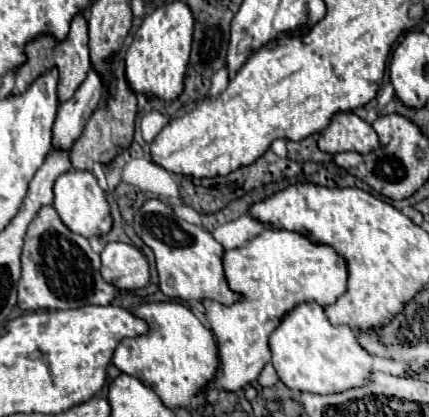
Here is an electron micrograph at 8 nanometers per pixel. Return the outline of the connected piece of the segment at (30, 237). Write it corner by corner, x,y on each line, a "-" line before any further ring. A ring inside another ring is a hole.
43,205
25,233
21,253
21,281
19,281
19,309
73,309
83,305
109,305
119,293
117,287
107,283
101,273
99,255
91,249
83,235
73,233
59,219
53,205

